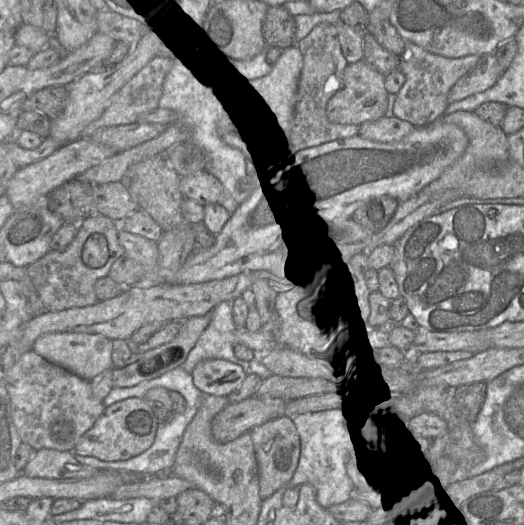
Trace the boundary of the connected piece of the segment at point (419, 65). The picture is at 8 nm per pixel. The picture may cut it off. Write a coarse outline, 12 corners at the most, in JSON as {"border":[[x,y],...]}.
{"border":[[405,41],[395,117],[423,127],[446,111],[479,55],[448,58]]}

